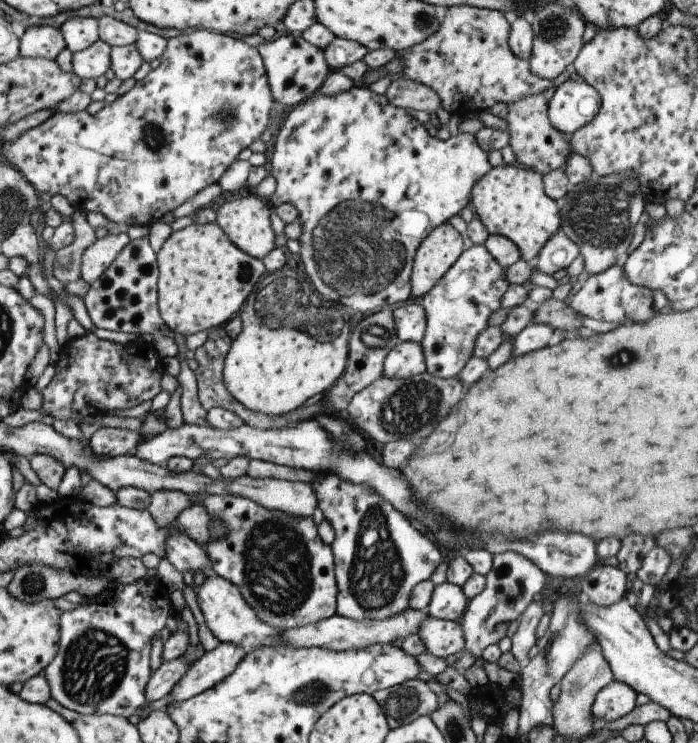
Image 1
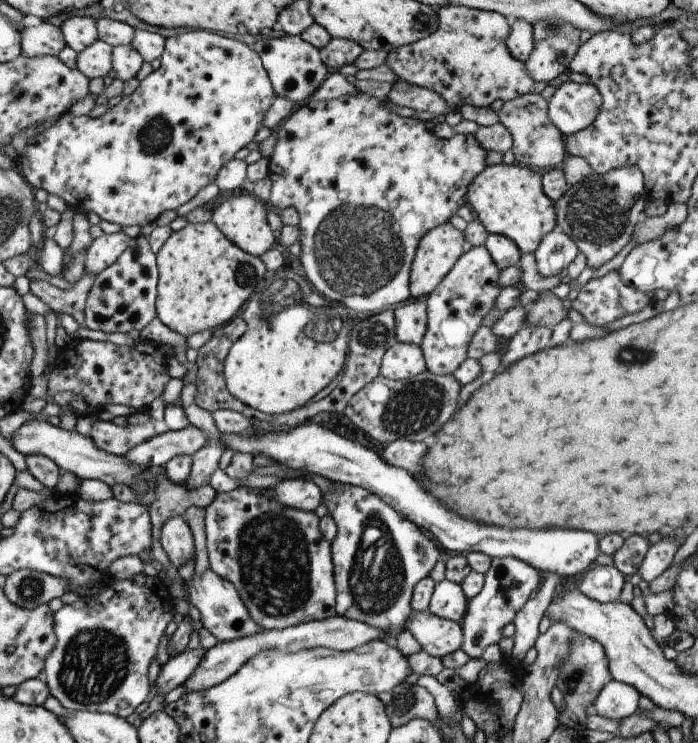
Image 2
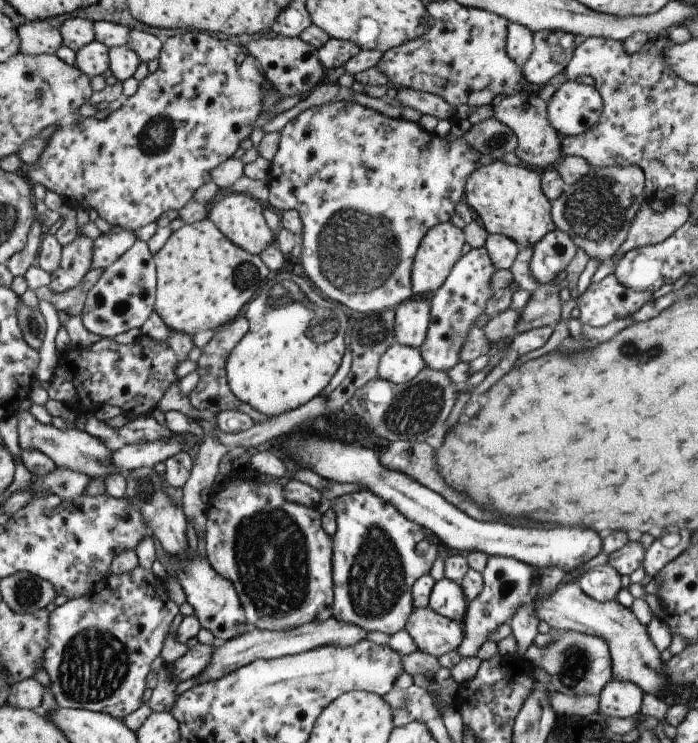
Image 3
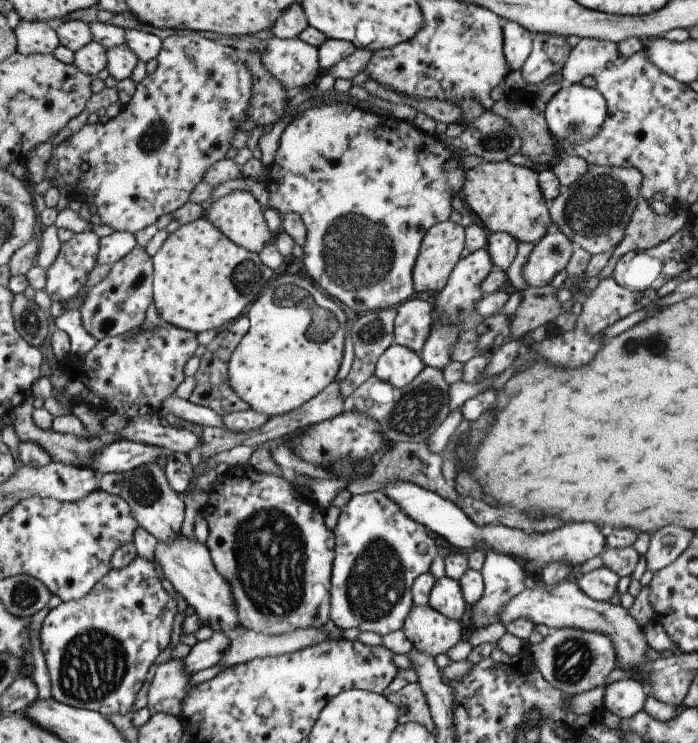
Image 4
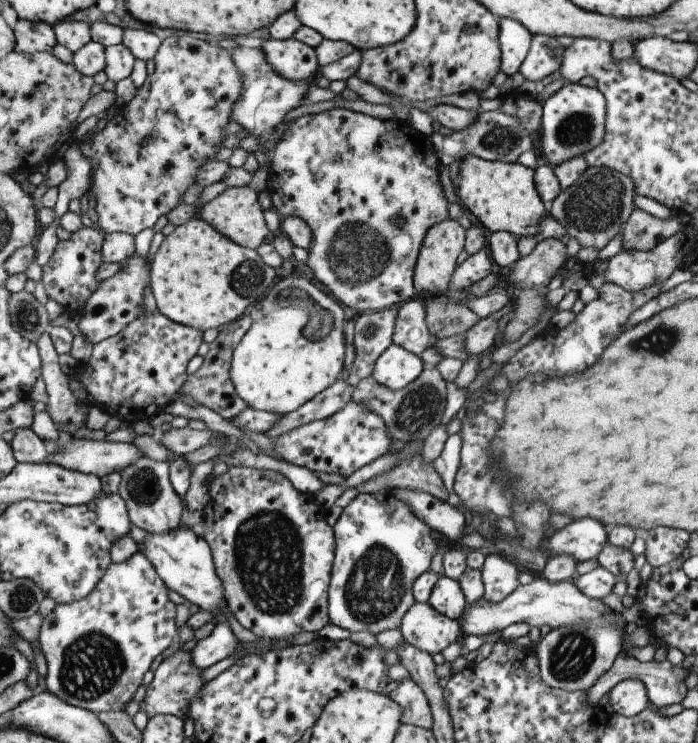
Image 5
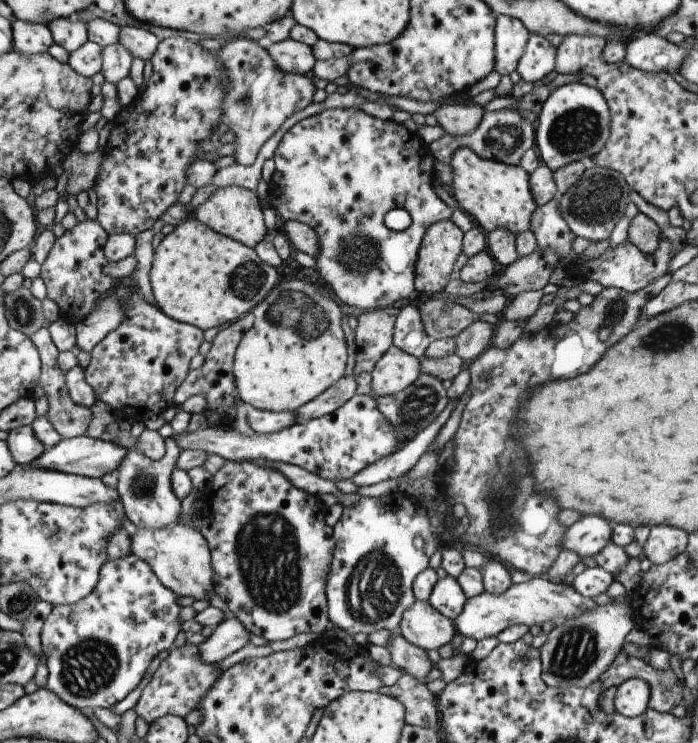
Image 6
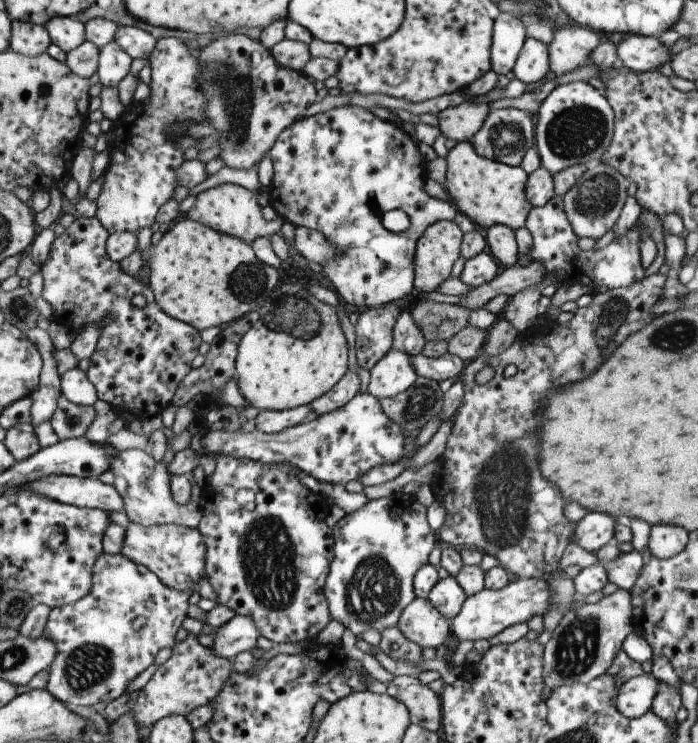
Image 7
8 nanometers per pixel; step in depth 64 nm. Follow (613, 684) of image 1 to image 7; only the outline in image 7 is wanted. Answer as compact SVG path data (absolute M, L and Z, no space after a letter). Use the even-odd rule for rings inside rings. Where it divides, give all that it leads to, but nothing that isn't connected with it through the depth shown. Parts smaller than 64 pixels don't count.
M641 674L627 678L617 690L615 708L619 714L627 718L637 718L650 710L655 694L657 694L655 677Z

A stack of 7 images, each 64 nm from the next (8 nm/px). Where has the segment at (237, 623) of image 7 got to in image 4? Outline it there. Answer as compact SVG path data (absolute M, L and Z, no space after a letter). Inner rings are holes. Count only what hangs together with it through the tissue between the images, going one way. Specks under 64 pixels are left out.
M214 632L208 640L197 641L183 659L183 674L193 673L209 668L221 660L221 654L227 650L231 637Z

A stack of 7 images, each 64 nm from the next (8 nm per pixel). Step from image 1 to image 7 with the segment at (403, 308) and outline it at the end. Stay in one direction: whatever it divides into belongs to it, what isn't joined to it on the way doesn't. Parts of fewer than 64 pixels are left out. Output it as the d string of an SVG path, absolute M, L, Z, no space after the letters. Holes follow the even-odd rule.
M400 311L392 326L392 345L409 356L419 354L426 344L419 328L415 326L411 312Z

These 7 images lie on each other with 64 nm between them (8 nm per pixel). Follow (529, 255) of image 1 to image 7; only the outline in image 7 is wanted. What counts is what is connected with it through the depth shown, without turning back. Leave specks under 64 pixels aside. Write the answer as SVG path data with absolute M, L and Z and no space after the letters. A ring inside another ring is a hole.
M467 141L455 143L444 159L446 172L443 188L459 212L467 216L476 228L486 231L491 226L503 225L519 230L525 226L525 218L532 206L525 200L527 174L521 167L479 156Z

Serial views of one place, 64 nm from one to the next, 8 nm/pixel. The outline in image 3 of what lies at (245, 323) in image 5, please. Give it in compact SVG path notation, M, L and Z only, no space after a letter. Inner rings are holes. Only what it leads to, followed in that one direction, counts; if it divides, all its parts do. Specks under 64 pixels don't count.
M240 314L238 317L235 317L231 322L226 322L225 326L218 326L217 330L213 332L213 336L207 341L205 346L200 348L200 356L196 361L196 370L198 381L188 394L188 400L195 408L195 410L207 410L212 414L217 414L223 410L237 410L243 414L247 414L254 424L259 424L262 422L267 422L269 417L265 414L261 415L260 412L253 410L251 406L245 404L244 402L239 402L227 386L226 376L225 376L225 362L229 352L232 351L233 346L239 342L239 339L247 332L248 322L245 320L245 317Z

